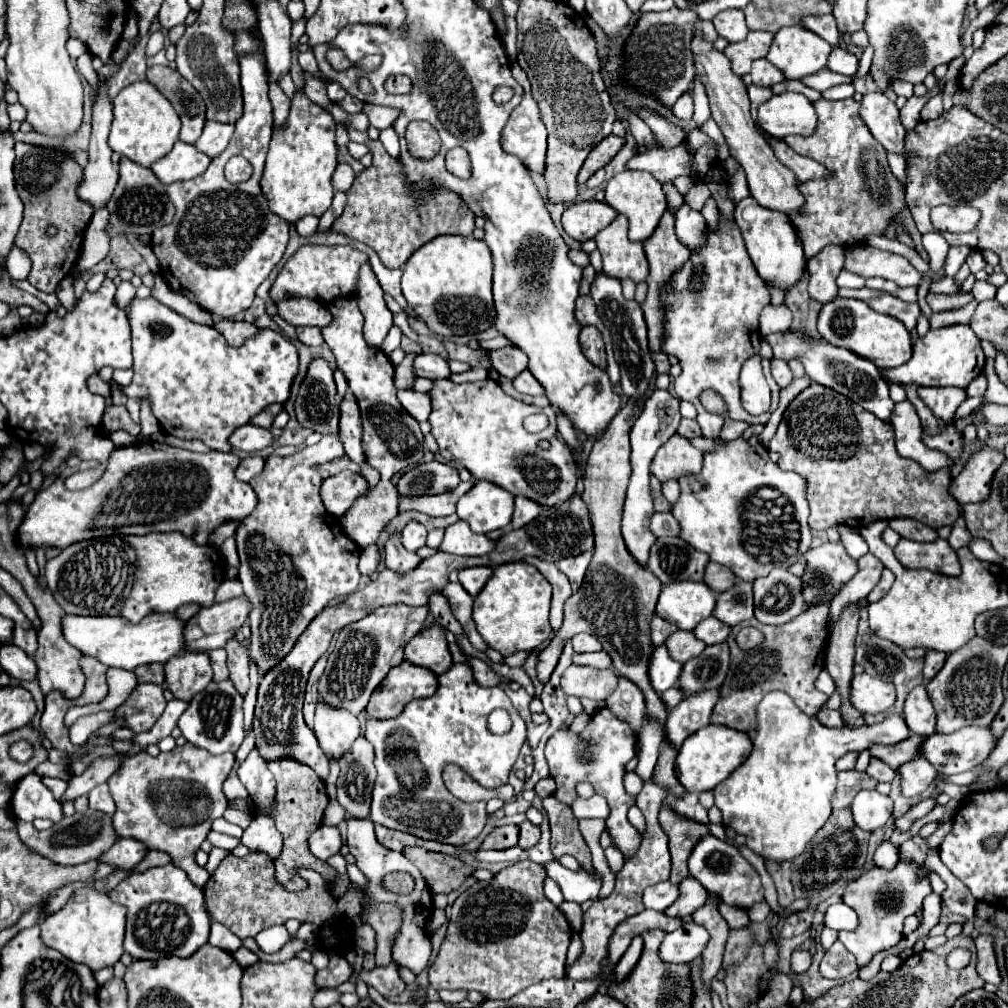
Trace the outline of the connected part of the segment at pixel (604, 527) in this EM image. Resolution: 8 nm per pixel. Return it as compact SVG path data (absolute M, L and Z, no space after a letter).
M654 371L654 377L650 379L650 389L646 391L646 397L642 401L628 401L614 421L610 421L606 433L594 443L586 473L584 473L584 493L582 499L588 505L590 523L594 529L594 555L590 561L590 567L586 571L584 583L580 589L566 601L564 605L564 623L560 631L554 635L554 639L548 643L548 647L540 653L538 661L538 677L546 683L562 655L564 643L572 639L578 633L590 633L598 637L604 651L612 657L614 671L638 685L646 697L646 717L658 721L660 725L666 725L668 707L662 701L662 697L654 691L650 685L650 653L654 651L654 643L650 639L650 621L654 617L656 601L662 591L662 583L654 573L648 571L648 567L638 565L634 557L630 557L630 551L624 545L622 533L620 533L620 519L622 519L622 507L626 499L628 479L630 479L630 439L628 433L632 429L632 423L638 419L638 413L642 413L642 405L654 393L656 389L656 377L658 371Z

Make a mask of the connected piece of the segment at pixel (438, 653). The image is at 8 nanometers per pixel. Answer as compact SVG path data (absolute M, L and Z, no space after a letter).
M434 623L426 631L418 633L416 637L412 637L404 651L406 651L406 659L410 663L426 667L434 675L442 675L452 665L448 643L446 643L444 633L440 631L438 623Z

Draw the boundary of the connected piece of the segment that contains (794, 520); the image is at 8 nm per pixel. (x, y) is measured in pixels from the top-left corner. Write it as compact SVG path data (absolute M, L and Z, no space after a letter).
M734 439L726 441L714 453L704 455L700 473L680 477L680 499L676 501L672 515L680 523L680 539L690 543L694 549L708 553L710 561L726 565L738 579L754 581L766 577L774 567L790 567L802 561L802 555L810 549L810 527L808 527L808 501L806 481L794 471L782 471L770 461L764 447L752 447L748 441Z

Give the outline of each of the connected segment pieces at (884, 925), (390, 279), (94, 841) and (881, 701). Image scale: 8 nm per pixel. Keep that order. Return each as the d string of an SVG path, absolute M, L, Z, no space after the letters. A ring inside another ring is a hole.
M898 861L896 867L890 871L874 867L862 873L856 881L852 881L846 887L842 901L858 913L858 927L854 931L840 931L838 939L846 945L850 953L856 955L858 967L866 967L876 953L888 951L904 939L904 933L902 933L904 919L908 915L918 913L922 909L924 897L930 893L932 893L930 869L910 861ZM922 871L924 871L924 877L920 879Z
M360 241L360 245L358 245L356 249L368 253L370 265L372 265L372 269L374 269L374 273L376 273L376 277L378 277L382 289L384 289L384 293L390 293L390 295L400 303L400 307L402 307L404 311L408 311L410 315L414 315L414 311L408 307L408 303L406 303L406 299L404 299L404 295L402 295L402 291L400 291L402 269L390 269L390 267L386 267L386 265L380 261L378 253L376 253L372 247L370 247L370 251L366 251L366 247L370 247L370 245L366 245L366 243Z
M86 809L84 813L74 813L72 817L62 819L60 823L56 823L54 827L50 827L46 831L38 831L32 823L18 821L18 833L20 833L20 839L30 849L38 851L40 855L44 855L50 861L60 863L60 865L80 865L80 863L86 863L90 859L98 859L118 839L118 835L114 833L112 817L106 813L98 813L94 809Z
M868 673L852 677L850 703L860 713L882 713L894 705L896 691L892 683L880 681Z

